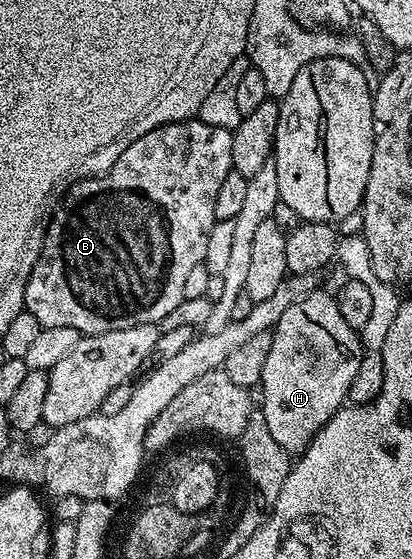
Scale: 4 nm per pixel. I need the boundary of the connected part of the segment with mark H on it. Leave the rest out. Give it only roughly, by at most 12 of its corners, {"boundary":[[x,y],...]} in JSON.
{"boundary":[[335,298],[282,313],[260,378],[266,429],[302,453],[345,406],[360,337]]}

